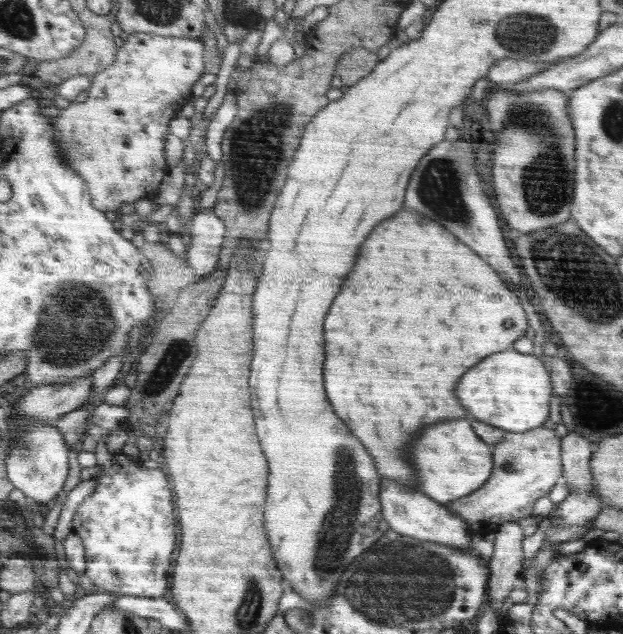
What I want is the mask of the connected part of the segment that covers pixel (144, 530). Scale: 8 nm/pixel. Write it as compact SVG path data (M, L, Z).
M125 455L112 456L112 465L100 467L94 492L90 494L74 512L71 532L76 532L84 544L85 575L101 591L128 594L148 598L162 597L168 590L168 572L174 552L174 530L176 518L172 508L172 490L164 474L165 468L158 470L138 470L142 468L132 457Z

